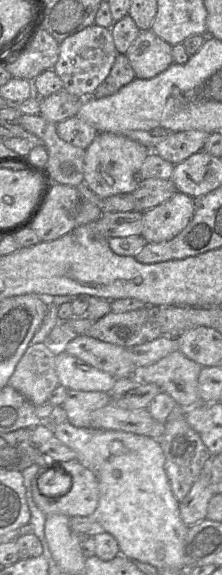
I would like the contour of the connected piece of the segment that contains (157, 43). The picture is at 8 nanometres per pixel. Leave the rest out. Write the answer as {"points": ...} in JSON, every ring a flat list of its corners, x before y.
{"points":[[143,30,125,53,138,79,150,79,173,64,172,46,151,30]]}

